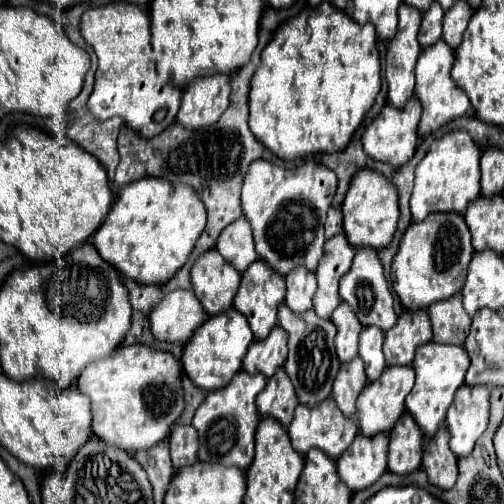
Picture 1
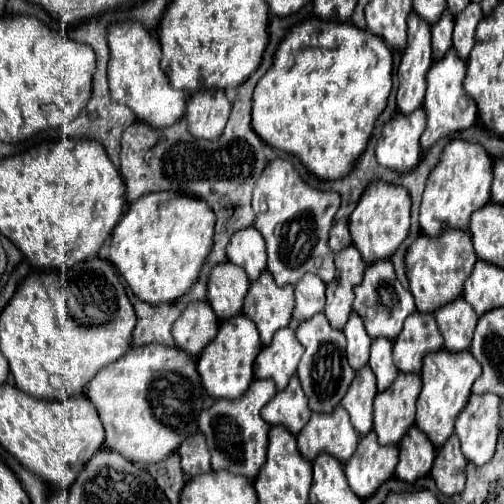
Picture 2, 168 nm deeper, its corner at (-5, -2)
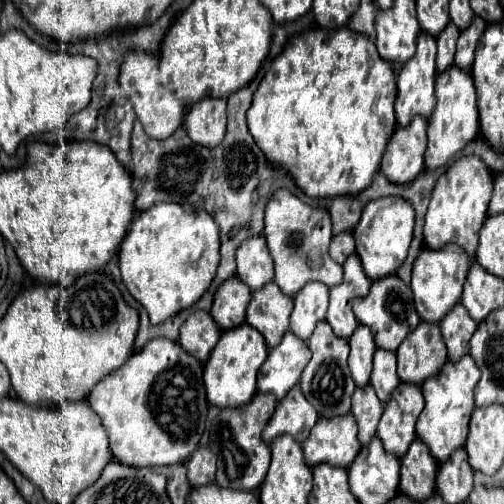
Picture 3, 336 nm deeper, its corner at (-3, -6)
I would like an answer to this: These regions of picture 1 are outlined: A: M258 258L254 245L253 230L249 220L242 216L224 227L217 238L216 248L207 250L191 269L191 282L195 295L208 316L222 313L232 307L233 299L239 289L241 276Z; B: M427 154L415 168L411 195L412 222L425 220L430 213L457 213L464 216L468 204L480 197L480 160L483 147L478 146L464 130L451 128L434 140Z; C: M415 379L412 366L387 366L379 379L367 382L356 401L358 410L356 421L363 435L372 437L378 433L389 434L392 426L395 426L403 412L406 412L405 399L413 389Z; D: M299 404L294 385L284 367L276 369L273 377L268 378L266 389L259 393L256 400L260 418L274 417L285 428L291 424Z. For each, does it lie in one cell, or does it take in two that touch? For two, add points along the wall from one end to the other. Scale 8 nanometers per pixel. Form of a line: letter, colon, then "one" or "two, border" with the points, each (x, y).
A: two, border (216, 248), (228, 261), (241, 274)
B: one
C: one
D: one

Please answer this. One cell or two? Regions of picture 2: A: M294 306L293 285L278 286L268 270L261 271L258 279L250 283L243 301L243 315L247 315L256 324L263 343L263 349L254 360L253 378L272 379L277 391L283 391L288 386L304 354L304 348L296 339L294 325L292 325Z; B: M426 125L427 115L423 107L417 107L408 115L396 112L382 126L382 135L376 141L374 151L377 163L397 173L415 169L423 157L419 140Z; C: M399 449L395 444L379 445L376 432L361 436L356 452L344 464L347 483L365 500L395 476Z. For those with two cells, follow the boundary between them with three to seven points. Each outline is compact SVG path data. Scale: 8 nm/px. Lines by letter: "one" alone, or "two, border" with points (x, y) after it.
A: two, border (291, 325), (280, 328), (272, 336), (271, 340), (263, 346)
B: one
C: one

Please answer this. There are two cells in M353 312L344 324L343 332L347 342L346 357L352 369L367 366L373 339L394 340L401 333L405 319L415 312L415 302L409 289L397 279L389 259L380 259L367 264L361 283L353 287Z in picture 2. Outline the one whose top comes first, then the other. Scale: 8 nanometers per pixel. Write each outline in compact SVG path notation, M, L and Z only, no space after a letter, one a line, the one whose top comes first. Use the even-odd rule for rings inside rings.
M389 259L367 264L361 283L353 287L353 295L353 312L363 319L364 328L372 339L396 339L402 331L405 319L416 310L412 293L397 279Z
M352 312L347 323L344 324L343 332L347 342L346 357L350 367L356 370L367 366L373 339L366 332L360 315Z

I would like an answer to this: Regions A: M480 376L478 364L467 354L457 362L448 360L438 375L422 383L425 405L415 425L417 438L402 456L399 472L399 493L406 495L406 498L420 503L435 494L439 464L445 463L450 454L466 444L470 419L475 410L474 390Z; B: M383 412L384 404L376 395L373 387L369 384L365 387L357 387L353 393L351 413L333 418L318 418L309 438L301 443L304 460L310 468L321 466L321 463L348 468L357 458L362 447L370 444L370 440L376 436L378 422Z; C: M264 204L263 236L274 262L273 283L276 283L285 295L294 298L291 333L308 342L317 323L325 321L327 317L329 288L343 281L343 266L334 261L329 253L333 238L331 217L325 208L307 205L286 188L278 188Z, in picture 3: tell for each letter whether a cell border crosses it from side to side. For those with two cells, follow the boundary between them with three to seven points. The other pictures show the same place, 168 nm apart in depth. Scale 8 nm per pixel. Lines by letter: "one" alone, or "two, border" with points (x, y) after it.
A: two, border (417, 438), (428, 448), (438, 464)
B: two, border (350, 414), (355, 418), (357, 424), (356, 436), (362, 446)
C: two, border (329, 287), (317, 279), (310, 279), (293, 297)

